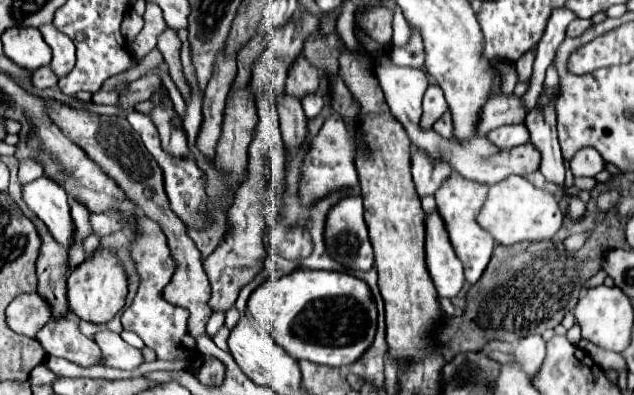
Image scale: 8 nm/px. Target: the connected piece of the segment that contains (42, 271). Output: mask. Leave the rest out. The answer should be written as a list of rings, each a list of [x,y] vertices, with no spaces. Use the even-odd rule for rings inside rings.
[[[33,219],[37,233],[43,239],[41,245],[41,253],[37,259],[37,277],[39,277],[39,285],[37,285],[37,293],[47,301],[47,305],[51,307],[51,313],[55,319],[63,317],[69,307],[67,307],[67,251],[49,235],[47,227],[39,221]]]

